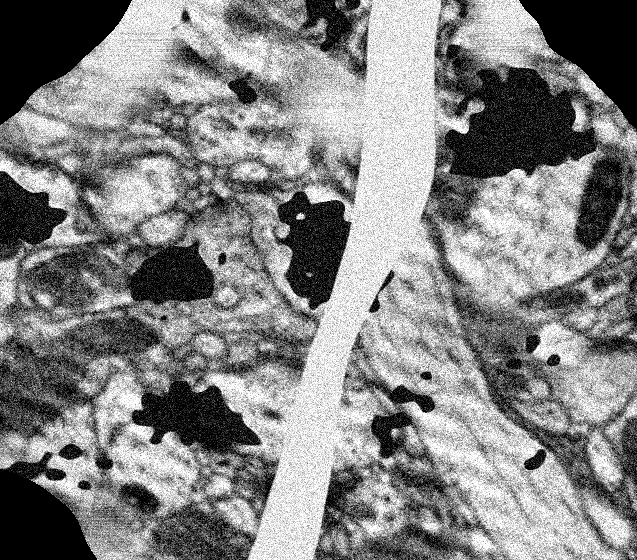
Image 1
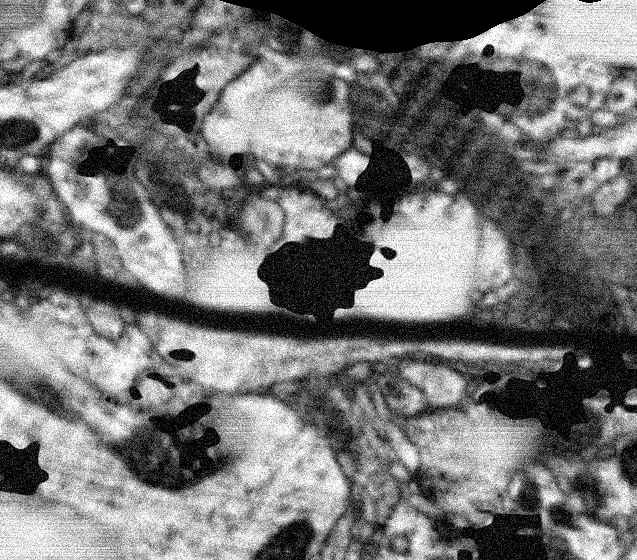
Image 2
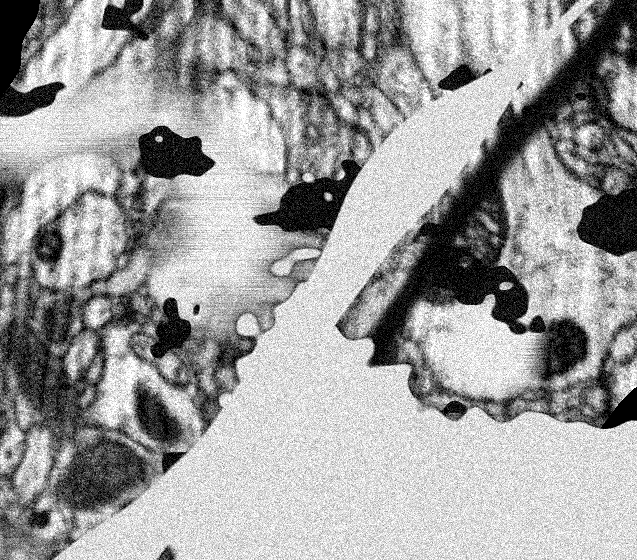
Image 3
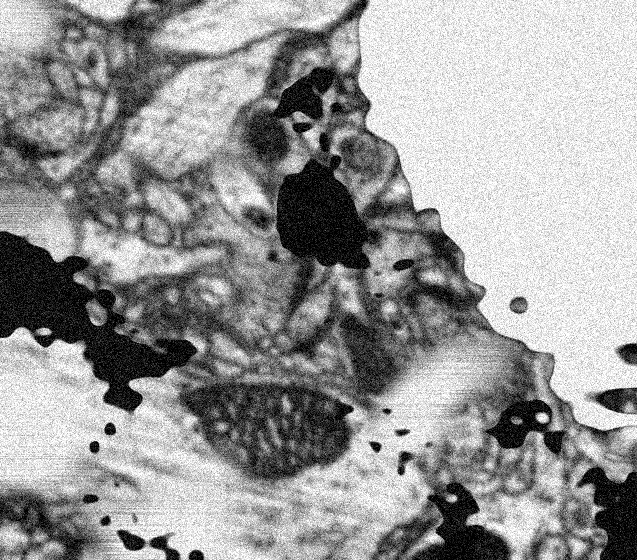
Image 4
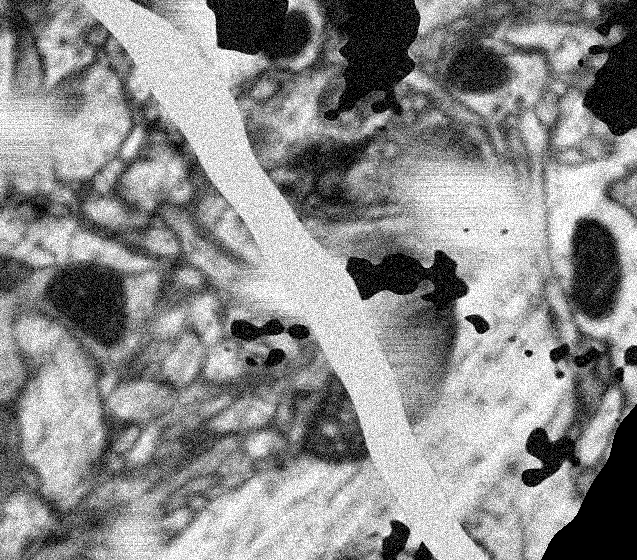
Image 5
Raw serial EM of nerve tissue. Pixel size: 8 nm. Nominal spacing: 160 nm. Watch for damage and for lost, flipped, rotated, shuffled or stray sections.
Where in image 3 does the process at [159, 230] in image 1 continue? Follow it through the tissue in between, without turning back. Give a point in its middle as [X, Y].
[300, 63]

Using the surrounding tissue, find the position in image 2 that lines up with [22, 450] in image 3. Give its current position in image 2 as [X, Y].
[531, 135]

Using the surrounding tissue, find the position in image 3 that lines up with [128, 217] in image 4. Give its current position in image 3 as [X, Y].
[304, 27]

